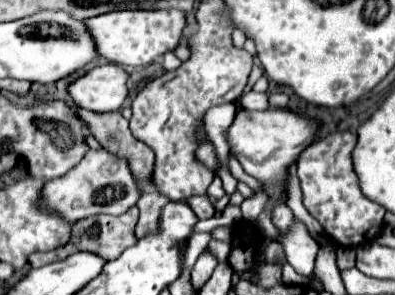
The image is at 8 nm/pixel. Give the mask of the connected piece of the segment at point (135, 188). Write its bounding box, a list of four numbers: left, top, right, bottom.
[41,145,143,221]

